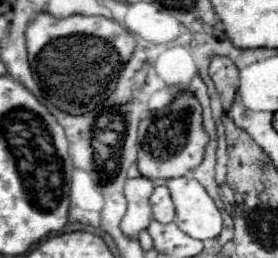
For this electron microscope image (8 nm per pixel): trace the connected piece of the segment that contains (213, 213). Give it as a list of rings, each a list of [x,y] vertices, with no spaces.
[[[172,177],[164,185],[170,189],[172,201],[176,205],[174,223],[190,237],[208,241],[216,239],[222,231],[222,215],[206,193],[206,189],[192,177]]]

